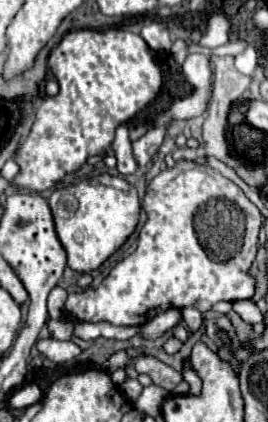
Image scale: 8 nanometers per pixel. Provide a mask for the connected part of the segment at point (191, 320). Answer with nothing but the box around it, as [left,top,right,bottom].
[180,308,203,332]

